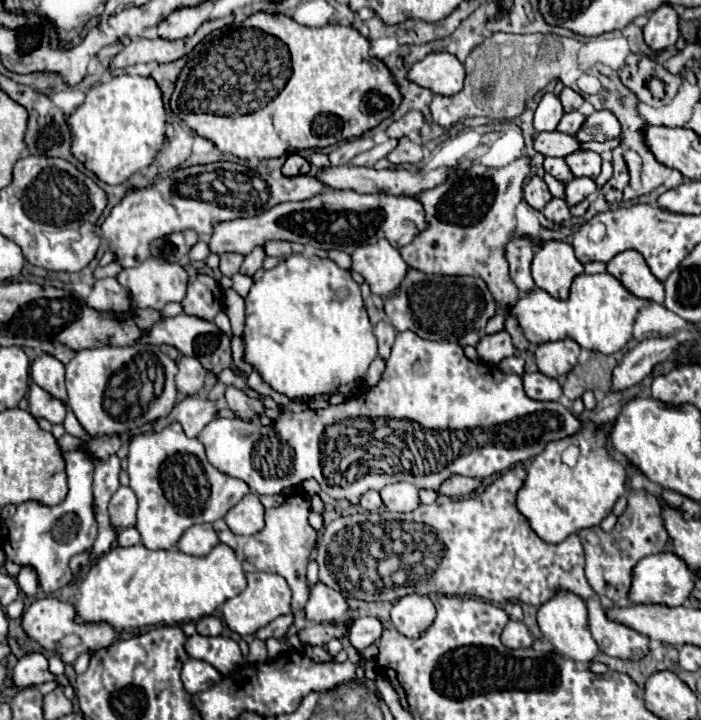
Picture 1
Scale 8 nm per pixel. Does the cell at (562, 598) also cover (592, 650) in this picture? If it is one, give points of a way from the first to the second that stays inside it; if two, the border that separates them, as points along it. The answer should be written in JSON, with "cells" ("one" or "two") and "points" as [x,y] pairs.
{"cells":"one","points":[[563,620],[575,643]]}

